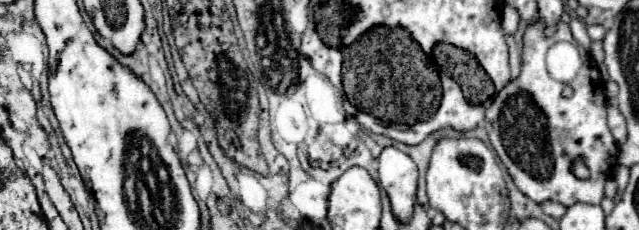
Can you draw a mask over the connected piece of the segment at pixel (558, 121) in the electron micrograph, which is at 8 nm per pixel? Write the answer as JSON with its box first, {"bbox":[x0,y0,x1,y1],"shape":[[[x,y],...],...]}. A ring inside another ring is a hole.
{"bbox":[484,20,618,208],"shape":[[[540,20],[528,24],[524,32],[522,72],[494,96],[494,102],[486,110],[484,126],[490,136],[490,144],[498,152],[514,184],[534,202],[556,200],[566,208],[576,202],[602,202],[604,182],[612,176],[618,158],[618,144],[606,124],[606,92],[602,74],[592,56],[572,38],[568,24],[560,22],[556,34],[550,38],[542,34]],[[562,40],[572,42],[582,56],[582,68],[570,82],[574,88],[572,98],[562,96],[564,84],[550,78],[544,64],[548,48]],[[576,156],[586,158],[590,168],[588,180],[578,180],[574,174],[570,174],[570,164]]]}

